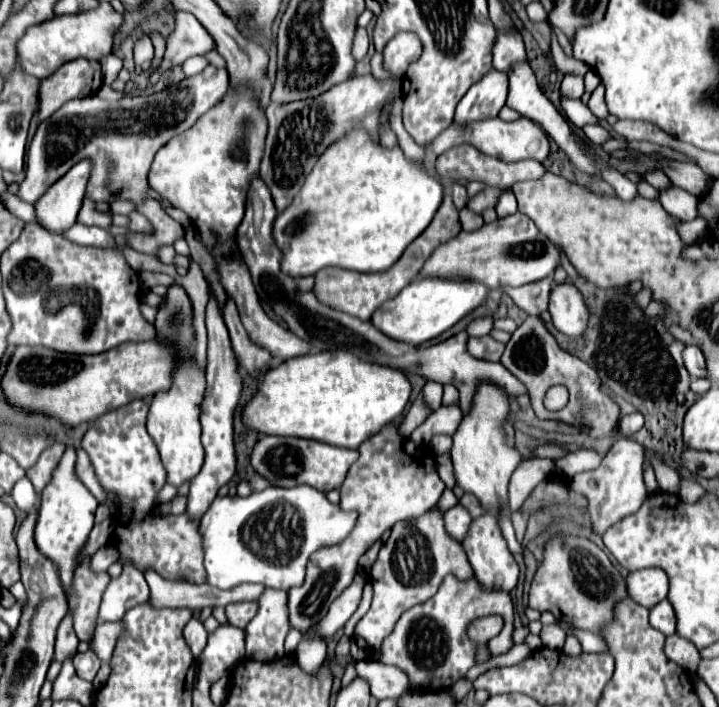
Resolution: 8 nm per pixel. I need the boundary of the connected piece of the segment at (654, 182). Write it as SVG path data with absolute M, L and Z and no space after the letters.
M661 170L648 171L644 178L650 185L658 190L672 185L669 178Z

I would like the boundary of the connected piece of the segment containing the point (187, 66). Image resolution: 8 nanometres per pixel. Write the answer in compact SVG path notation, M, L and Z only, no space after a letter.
M191 57L191 59L187 59L187 61L183 63L183 71L185 71L187 77L191 77L191 75L201 73L207 65L209 65L209 61L207 61L205 57Z

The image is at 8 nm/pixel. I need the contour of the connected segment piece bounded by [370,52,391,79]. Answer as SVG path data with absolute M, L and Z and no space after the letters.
M376 52L370 61L371 73L377 77L377 79L385 79L385 77L391 77L385 69L383 69L383 63L381 63L381 53Z

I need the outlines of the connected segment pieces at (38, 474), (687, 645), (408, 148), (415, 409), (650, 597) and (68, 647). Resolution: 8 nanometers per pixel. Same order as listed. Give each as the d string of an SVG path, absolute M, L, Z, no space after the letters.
M55 443L55 445L51 445L47 451L41 453L41 457L37 459L37 463L35 463L31 469L27 469L27 477L31 479L37 495L39 495L39 493L43 491L43 487L49 483L49 479L51 479L51 475L53 475L53 469L57 467L57 461L61 459L63 451L65 451L65 445Z
M671 635L665 639L665 655L689 673L695 673L699 661L701 661L697 647L691 641L681 639L679 635Z
M397 97L397 101L395 101L395 105L393 105L395 109L393 109L393 125L391 125L391 129L397 133L397 139L399 139L399 145L401 145L401 149L403 149L403 153L411 159L411 161L425 161L425 149L421 147L421 145L417 145L409 135L407 135L407 131L405 131L405 127L403 127L403 121L401 121L401 97Z
M421 393L421 395L411 403L411 407L409 407L405 419L403 419L401 425L399 425L399 431L401 431L403 435L411 435L429 415L431 415L431 409L425 405L423 393Z
M639 569L629 573L625 581L629 597L647 609L663 601L669 591L667 575L661 569Z
M65 617L57 629L57 641L55 641L55 659L65 661L67 655L77 651L77 635L73 633L73 621Z

